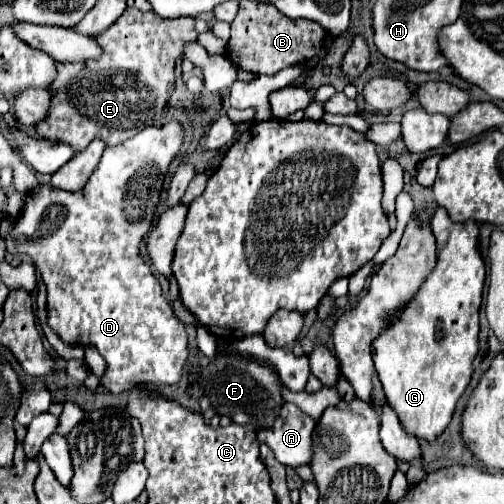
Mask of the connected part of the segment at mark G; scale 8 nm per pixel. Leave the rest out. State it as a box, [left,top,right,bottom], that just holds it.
[372,209,486,441]

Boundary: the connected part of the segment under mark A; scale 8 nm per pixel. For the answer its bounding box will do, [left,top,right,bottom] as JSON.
[258,403,316,465]

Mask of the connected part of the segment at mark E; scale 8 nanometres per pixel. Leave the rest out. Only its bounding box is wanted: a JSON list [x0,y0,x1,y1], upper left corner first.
[38,7,196,151]

